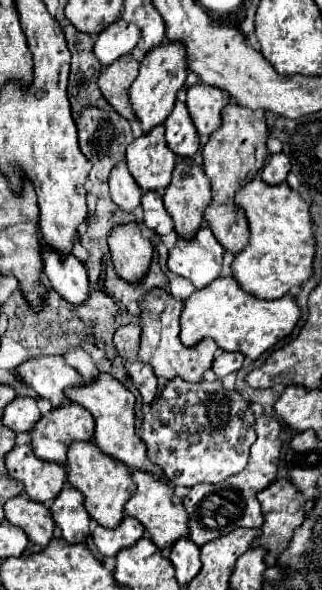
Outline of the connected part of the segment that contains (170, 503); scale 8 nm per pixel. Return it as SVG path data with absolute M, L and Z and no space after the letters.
M133 471L131 473L133 481L137 483L137 491L131 495L131 499L125 503L125 515L135 517L149 533L149 539L159 547L171 547L171 543L175 543L175 539L187 537L187 513L183 509L181 499L173 493L173 487L159 479L157 475L151 475L147 471Z

